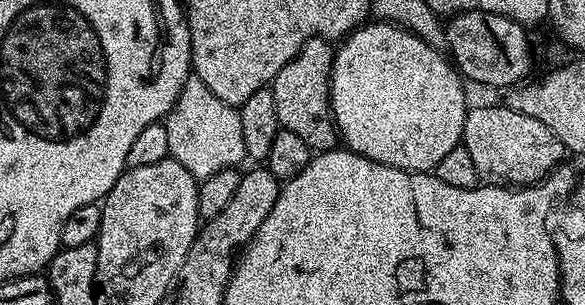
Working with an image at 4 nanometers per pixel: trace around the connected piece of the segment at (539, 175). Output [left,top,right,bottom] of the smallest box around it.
[461,106,565,186]

